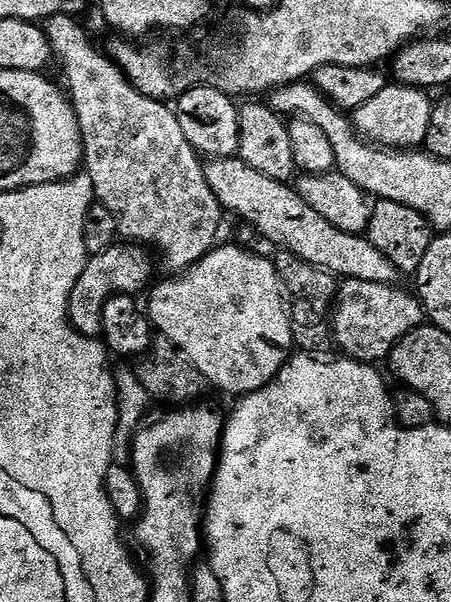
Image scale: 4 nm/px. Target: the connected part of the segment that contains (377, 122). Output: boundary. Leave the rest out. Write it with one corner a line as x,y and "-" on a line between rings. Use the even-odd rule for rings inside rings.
398,81
392,82
377,97
365,101
353,112
353,126
368,144
388,149
419,149
423,147
425,133
429,133
429,117
433,99
424,88
407,87

